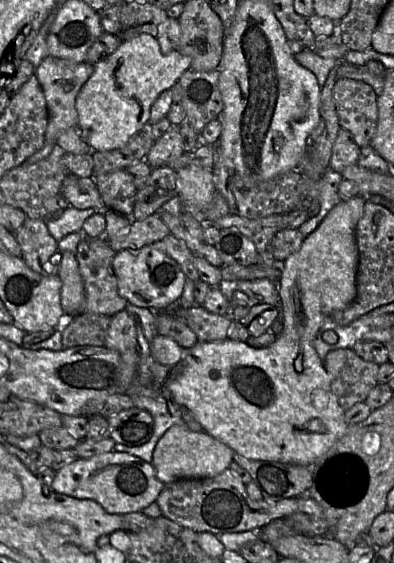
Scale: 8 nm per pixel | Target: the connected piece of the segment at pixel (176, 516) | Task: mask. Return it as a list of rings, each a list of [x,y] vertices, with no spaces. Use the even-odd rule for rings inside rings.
[[[228,467],[213,477],[183,478],[165,484],[156,498],[162,515],[169,520],[192,529],[196,533],[213,534],[261,530],[271,521],[286,518],[298,508],[298,498],[278,501],[252,500],[244,484]]]

